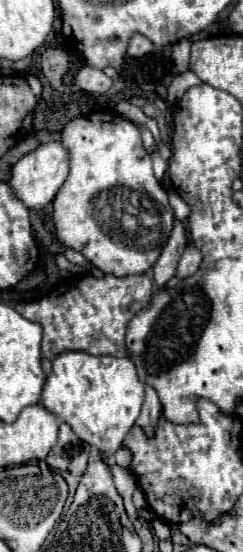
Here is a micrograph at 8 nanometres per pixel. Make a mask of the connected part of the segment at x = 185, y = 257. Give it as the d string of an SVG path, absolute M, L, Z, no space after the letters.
M189 245L185 249L185 253L181 255L181 261L179 261L179 267L177 267L177 277L179 279L187 279L193 273L197 273L199 265L201 265L201 259L203 259L203 255L199 253L199 249L195 249L193 245Z

